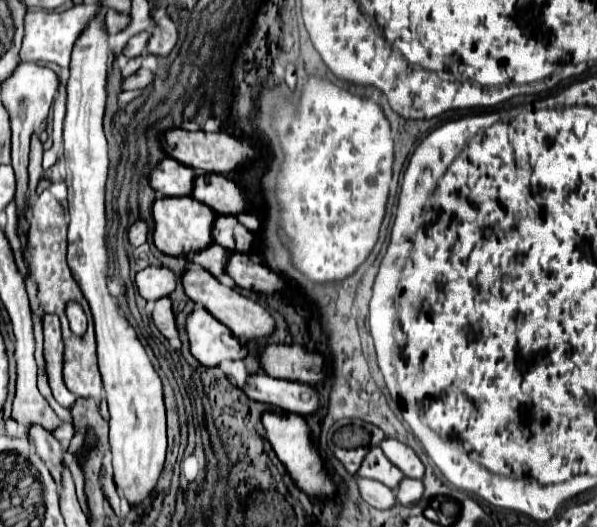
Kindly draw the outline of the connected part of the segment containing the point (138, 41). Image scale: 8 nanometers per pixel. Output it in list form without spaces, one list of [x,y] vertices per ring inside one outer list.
[[[142,31],[142,33],[138,33],[138,35],[134,35],[128,43],[126,43],[126,47],[124,47],[124,51],[122,51],[122,55],[126,57],[126,59],[130,59],[130,57],[138,57],[140,53],[142,53],[142,49],[146,47],[146,43],[148,43],[148,33],[146,31]]]

